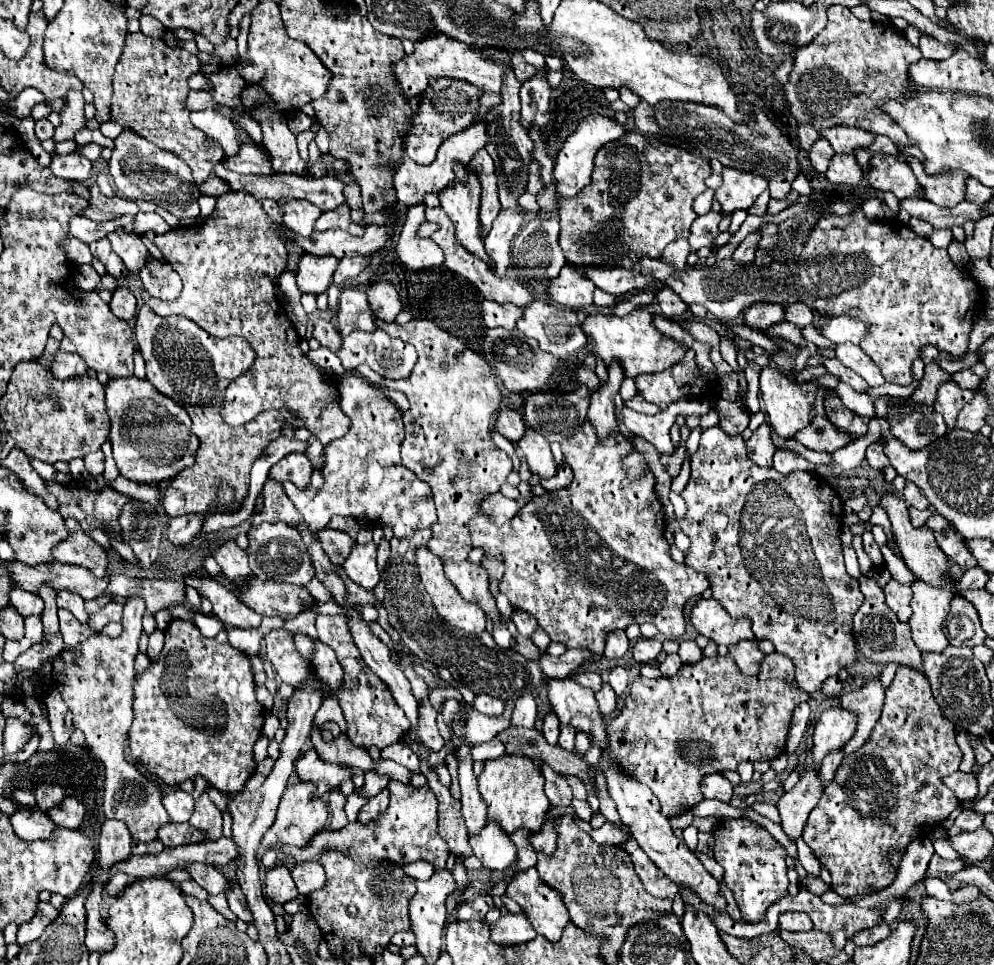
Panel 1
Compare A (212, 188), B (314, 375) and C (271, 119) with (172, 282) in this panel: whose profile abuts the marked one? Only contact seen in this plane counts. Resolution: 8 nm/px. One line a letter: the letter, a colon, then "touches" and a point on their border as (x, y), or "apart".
A: apart
B: touches (178, 276)
C: apart

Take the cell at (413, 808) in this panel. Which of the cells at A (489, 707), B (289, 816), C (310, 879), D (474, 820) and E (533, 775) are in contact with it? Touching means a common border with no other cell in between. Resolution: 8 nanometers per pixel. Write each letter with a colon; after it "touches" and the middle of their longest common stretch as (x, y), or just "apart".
A: apart
B: touches (305, 844)
C: touches (307, 860)
D: apart
E: apart

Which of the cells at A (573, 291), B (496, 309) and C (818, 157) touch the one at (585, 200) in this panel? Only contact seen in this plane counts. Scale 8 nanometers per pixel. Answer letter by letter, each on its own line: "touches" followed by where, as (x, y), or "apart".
A: touches (575, 266)
B: apart
C: apart

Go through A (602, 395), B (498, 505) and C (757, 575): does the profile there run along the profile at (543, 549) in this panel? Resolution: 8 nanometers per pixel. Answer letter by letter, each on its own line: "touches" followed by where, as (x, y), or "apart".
A: touches (595, 432)
B: touches (505, 522)
C: touches (699, 571)

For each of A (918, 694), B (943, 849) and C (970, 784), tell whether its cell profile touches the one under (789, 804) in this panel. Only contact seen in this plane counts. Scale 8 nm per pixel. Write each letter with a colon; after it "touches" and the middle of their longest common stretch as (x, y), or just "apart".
A: touches (812, 808)
B: apart
C: apart

